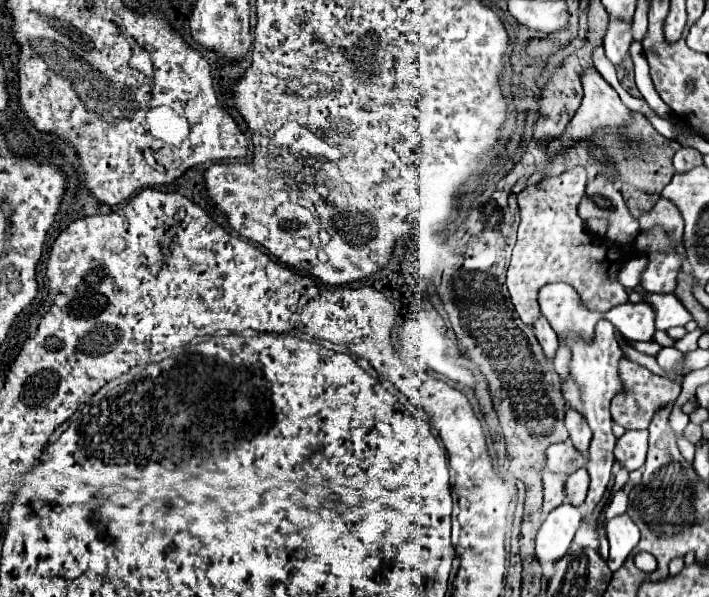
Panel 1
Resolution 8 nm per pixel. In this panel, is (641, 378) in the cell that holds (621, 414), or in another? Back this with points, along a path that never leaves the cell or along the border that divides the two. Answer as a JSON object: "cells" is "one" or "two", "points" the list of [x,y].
{"cells":"one","points":[[626,405],[630,382]]}

